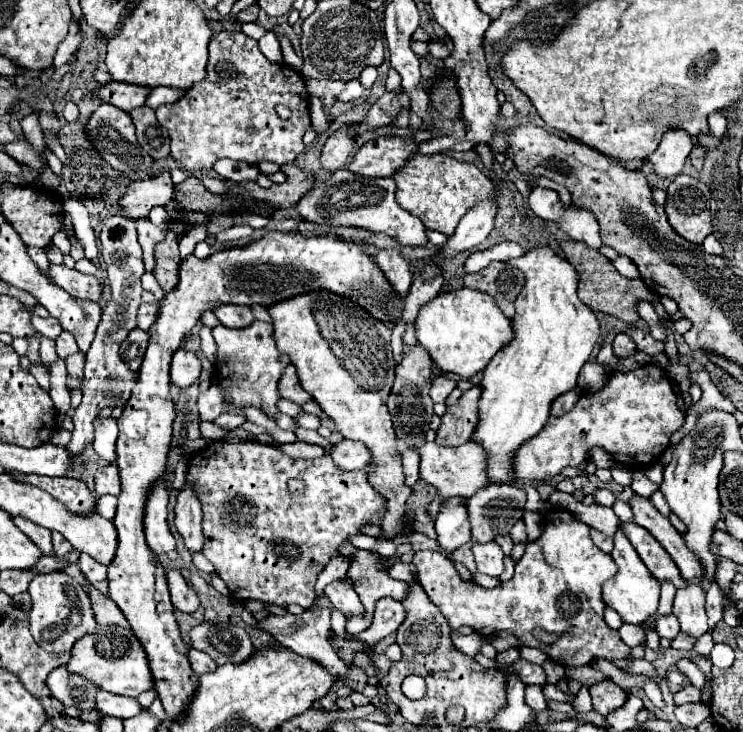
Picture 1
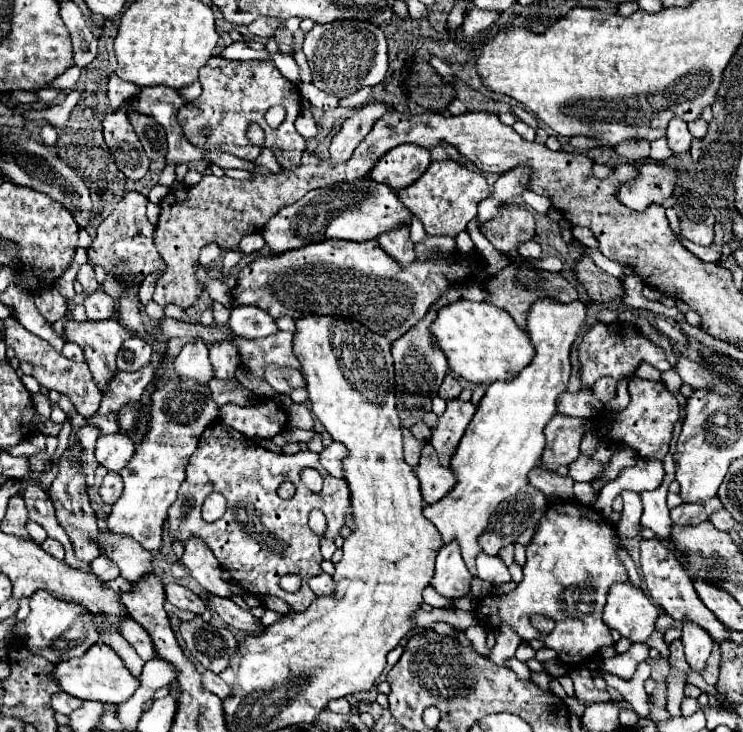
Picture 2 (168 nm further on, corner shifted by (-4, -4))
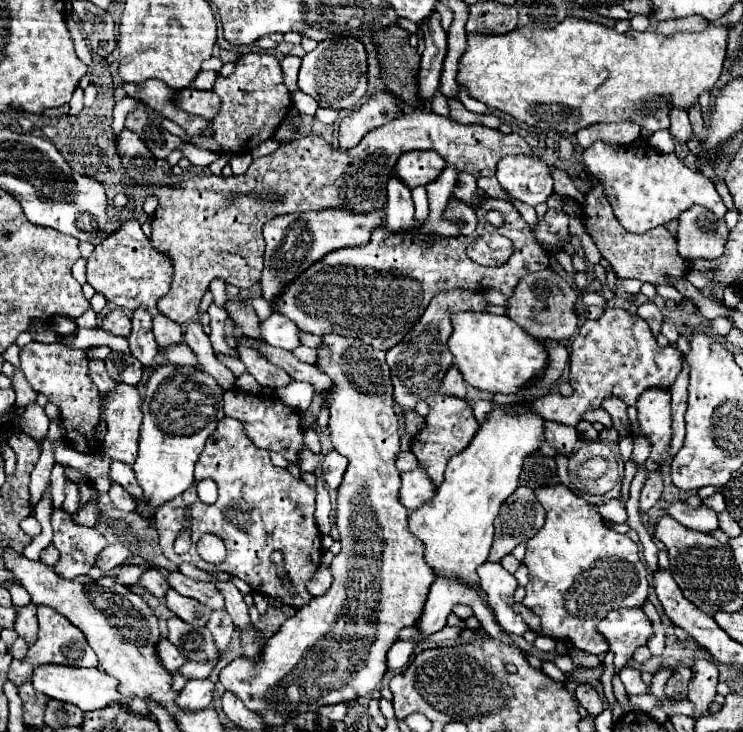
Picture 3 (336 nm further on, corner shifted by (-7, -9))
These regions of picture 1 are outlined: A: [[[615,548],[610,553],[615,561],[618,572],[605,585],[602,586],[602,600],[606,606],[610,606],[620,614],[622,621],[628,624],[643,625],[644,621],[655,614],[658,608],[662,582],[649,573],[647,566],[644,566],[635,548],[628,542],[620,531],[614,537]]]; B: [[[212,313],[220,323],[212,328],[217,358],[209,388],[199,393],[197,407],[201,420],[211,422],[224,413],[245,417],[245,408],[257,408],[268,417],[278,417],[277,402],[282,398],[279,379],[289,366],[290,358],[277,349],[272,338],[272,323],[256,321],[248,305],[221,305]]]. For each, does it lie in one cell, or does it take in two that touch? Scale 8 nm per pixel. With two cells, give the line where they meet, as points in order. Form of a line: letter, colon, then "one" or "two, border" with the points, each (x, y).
A: one
B: two, border (255, 321), (239, 327), (228, 327), (220, 324)

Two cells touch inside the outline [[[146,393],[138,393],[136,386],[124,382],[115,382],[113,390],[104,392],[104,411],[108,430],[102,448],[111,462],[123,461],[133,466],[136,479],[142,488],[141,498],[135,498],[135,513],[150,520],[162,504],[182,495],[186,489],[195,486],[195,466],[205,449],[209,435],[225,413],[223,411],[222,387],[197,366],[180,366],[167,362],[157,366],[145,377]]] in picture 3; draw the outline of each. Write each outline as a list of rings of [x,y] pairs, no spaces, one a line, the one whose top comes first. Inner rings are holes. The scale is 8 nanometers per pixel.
[[[170,362],[157,366],[146,375],[145,384],[143,422],[133,468],[142,488],[141,498],[135,498],[135,513],[149,521],[162,504],[195,486],[196,462],[209,435],[225,417],[222,401],[225,390],[197,366]]]
[[[115,382],[113,390],[104,392],[104,411],[108,430],[104,437],[102,448],[111,462],[123,461],[133,466],[139,450],[139,436],[143,422],[143,397],[136,386],[124,382]]]

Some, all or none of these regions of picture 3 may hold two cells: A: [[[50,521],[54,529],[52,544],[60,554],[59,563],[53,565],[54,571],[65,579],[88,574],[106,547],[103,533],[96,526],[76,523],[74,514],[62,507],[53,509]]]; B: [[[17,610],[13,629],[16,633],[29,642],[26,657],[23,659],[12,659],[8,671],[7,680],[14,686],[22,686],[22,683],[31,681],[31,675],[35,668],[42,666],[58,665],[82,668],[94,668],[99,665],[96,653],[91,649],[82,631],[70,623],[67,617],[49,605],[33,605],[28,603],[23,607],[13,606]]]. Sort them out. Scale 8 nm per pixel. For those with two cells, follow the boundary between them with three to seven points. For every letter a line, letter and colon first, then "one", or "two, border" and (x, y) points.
A: one
B: two, border (37, 606), (36, 620), (38, 628), (35, 638), (29, 643)

